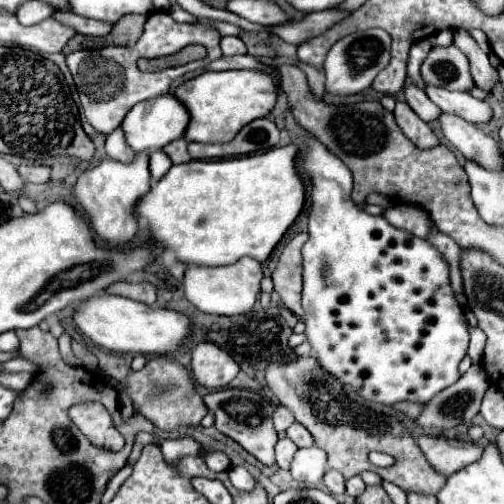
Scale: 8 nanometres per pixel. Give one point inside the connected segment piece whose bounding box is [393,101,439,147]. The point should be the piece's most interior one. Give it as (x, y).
(418, 131)

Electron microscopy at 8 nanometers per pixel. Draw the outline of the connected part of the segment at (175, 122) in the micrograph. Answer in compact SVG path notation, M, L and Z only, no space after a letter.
M171 93L155 97L155 99L141 101L129 111L129 115L125 115L125 119L121 123L121 129L125 133L125 141L129 143L129 147L135 153L163 149L167 143L171 143L183 135L183 131L189 123L189 113L185 113L185 111L187 109Z

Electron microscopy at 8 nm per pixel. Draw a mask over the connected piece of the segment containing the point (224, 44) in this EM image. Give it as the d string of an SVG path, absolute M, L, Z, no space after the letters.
M221 37L221 51L223 55L237 55L237 53L247 53L245 43L239 37Z

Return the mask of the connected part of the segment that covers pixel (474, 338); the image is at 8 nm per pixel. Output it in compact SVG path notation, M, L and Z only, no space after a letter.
M469 325L469 335L471 335L469 357L473 359L473 363L479 363L481 357L483 357L483 347L485 347L485 333L479 327Z

